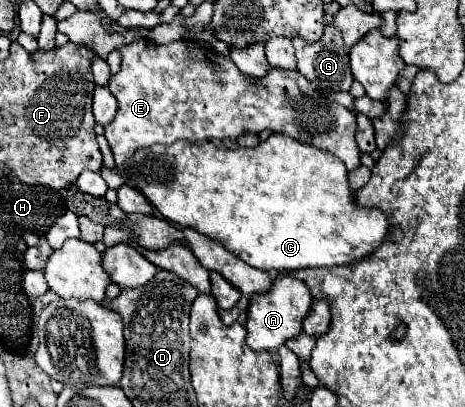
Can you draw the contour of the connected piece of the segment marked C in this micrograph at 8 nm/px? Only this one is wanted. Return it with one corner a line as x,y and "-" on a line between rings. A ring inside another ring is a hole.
271,135
267,141
261,141
261,145
257,145
255,149
223,149
223,147
215,147
213,143
189,143
189,141
177,141
173,145
153,145
153,147
147,147
147,149
141,149
141,151
135,151
135,157
131,159
131,165
129,165
129,171
119,171
119,169
113,169
113,171
107,171
105,167
101,169
101,175
105,179
105,183
109,185
109,189
119,189
121,185
137,185
141,193
145,193
145,197
159,209
159,213
181,225
181,227
193,227
217,241
221,241
233,255
237,255
239,259
243,259
245,263
253,265
255,269
263,269
263,271
295,271
295,269
305,269
305,267
335,267
335,265
351,265
359,259
365,259
367,255
375,253
379,249
379,245
383,243
385,235
389,233
389,227
391,227
391,217
381,211
381,209
375,209
375,207
359,207
357,201
355,201
355,193
351,191
349,187
349,175
347,175
347,169
345,165
333,155
333,153
327,153
327,151
321,151
317,147
309,147
309,145
303,145
287,135

